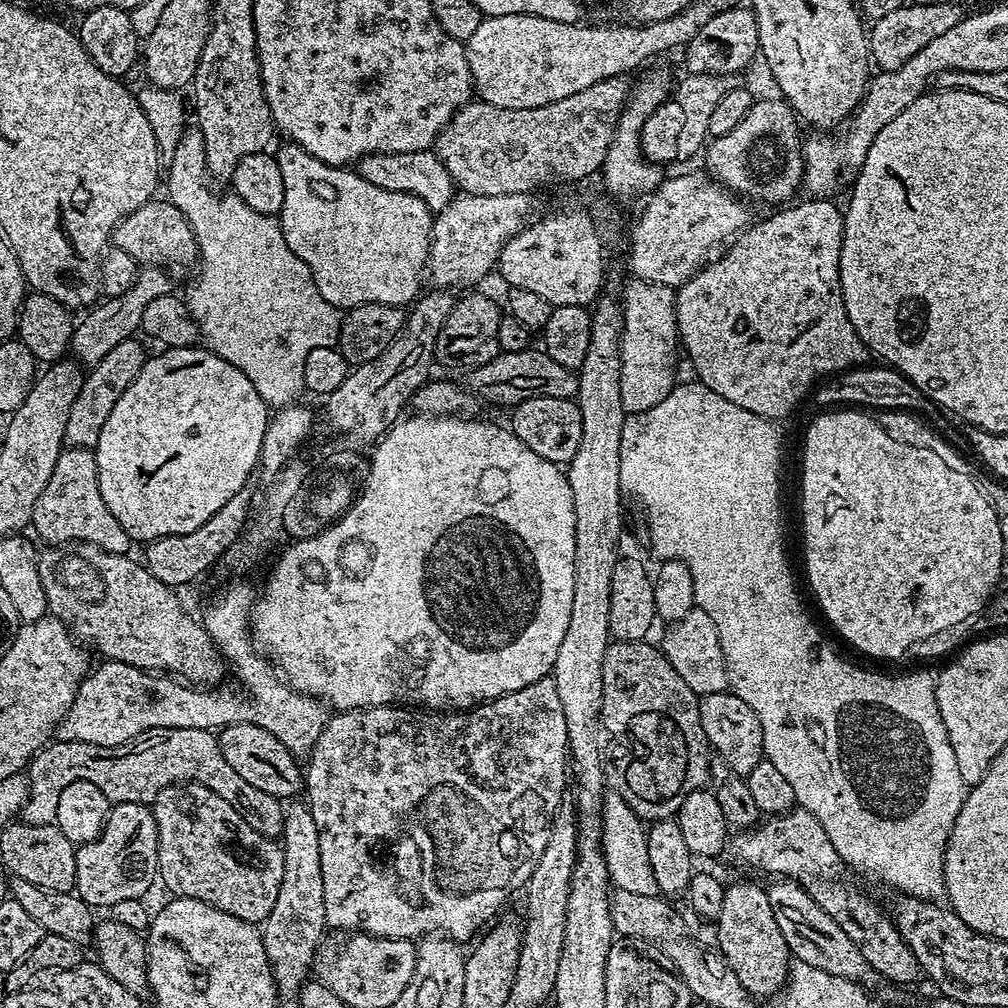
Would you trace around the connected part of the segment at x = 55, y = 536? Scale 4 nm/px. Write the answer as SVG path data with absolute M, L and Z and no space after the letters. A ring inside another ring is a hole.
M65 447L60 453L58 462L54 462L54 474L50 474L50 482L46 482L46 490L38 494L31 527L36 528L37 534L48 546L72 544L77 540L90 542L110 554L122 556L134 544L118 518L106 510L106 502L102 502L102 490L98 486L98 462L91 448Z

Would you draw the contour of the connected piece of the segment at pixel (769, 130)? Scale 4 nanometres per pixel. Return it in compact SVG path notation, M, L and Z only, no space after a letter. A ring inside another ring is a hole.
M757 99L750 106L746 118L742 118L730 134L715 137L703 153L703 167L721 186L745 201L757 200L760 204L780 206L791 201L796 191L801 191L804 182L804 140L800 136L801 121L788 101L775 99Z

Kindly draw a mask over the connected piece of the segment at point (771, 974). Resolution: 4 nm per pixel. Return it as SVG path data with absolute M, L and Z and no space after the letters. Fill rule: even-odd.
M728 884L722 898L722 914L715 921L718 951L724 961L738 974L738 982L746 986L751 996L772 998L788 982L790 953L778 921L774 919L774 909L770 907L768 889L760 884Z

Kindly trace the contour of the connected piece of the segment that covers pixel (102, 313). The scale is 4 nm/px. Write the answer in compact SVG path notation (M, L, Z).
M160 266L141 267L130 290L126 290L121 296L107 297L91 310L85 311L81 315L85 316L72 329L71 355L81 365L91 366L102 362L102 358L106 358L106 354L110 354L110 350L114 350L118 342L133 339L141 331L142 314L150 302L173 291L172 280L167 274L169 275Z

